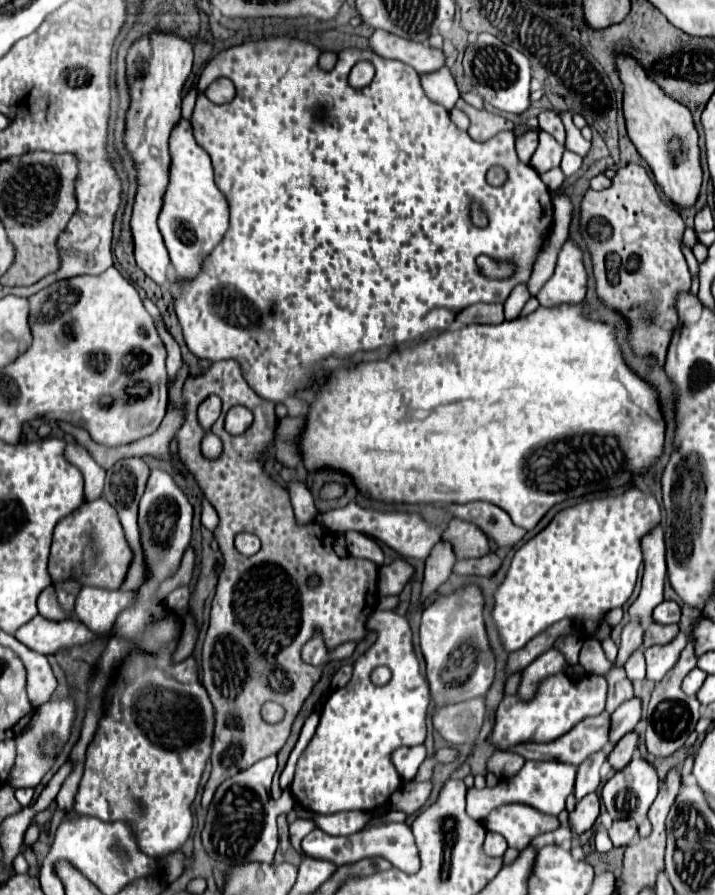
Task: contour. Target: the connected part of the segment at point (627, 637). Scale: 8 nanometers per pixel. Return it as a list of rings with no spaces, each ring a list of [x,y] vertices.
[[[630,622],[628,626],[624,626],[622,630],[622,642],[620,642],[620,650],[618,650],[618,658],[616,658],[616,666],[624,666],[626,660],[642,646],[642,626],[638,622]]]

